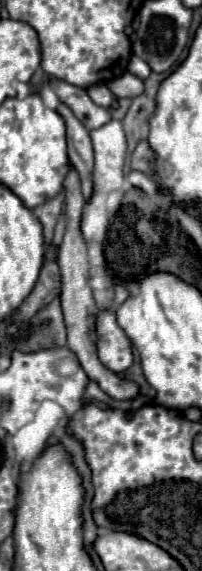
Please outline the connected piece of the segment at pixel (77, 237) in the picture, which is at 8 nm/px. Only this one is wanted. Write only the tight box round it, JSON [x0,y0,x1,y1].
[58,166,138,400]

